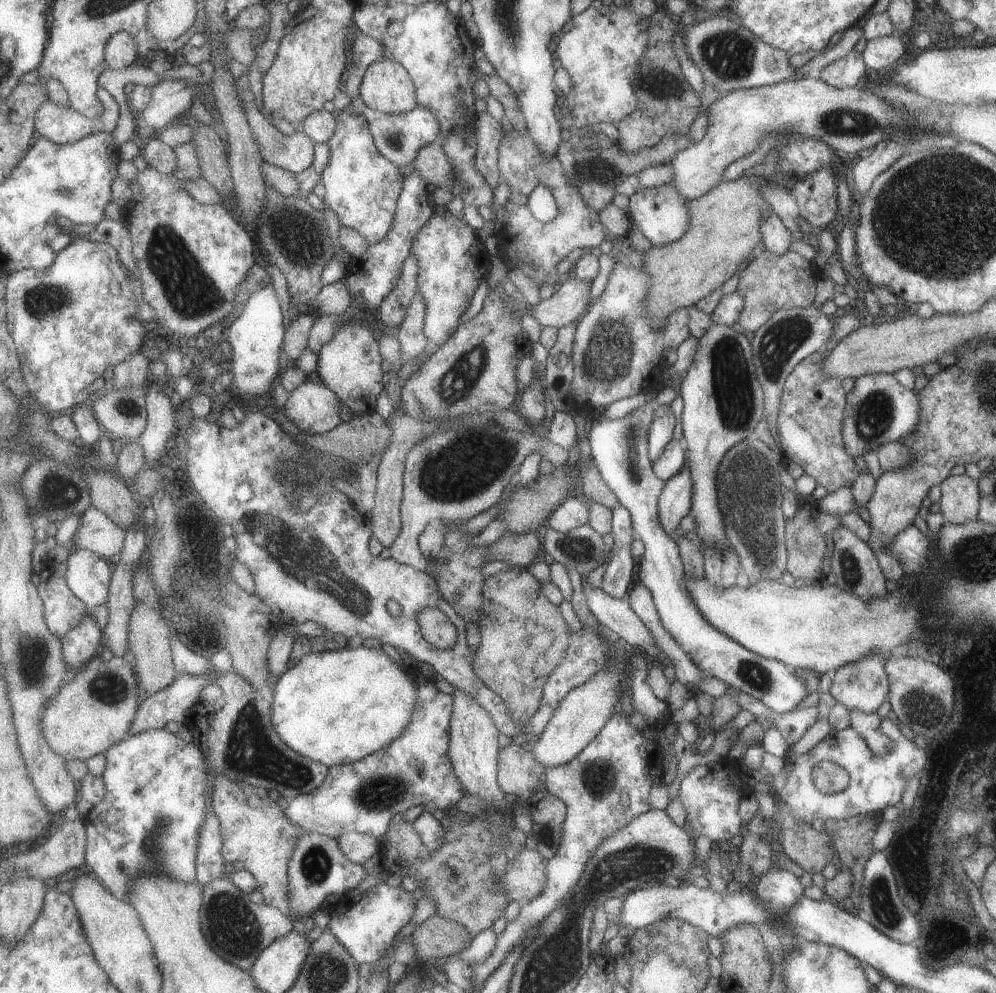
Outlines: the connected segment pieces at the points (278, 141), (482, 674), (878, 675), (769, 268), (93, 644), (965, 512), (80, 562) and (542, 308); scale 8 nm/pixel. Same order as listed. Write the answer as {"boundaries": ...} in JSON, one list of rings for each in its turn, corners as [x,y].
{"boundaries":[[[[242,75],[238,78],[238,89],[244,102],[244,108],[252,123],[255,138],[261,147],[264,160],[278,167],[283,167],[295,174],[305,172],[309,166],[313,166],[316,159],[316,142],[305,132],[295,132],[295,134],[287,135],[283,134],[279,128],[275,128],[269,121],[269,118],[267,118],[265,109],[257,106],[257,100],[255,100],[253,90],[251,90],[251,80],[249,80],[249,76]]],[[[517,566],[510,571],[498,572],[487,577],[484,584],[485,612],[478,624],[481,642],[475,653],[473,667],[479,678],[484,680],[484,684],[501,696],[509,708],[512,708],[515,723],[529,722],[542,706],[545,685],[554,670],[566,659],[572,635],[561,608],[545,597],[541,592],[541,586],[542,583],[537,582],[537,578],[528,568]]],[[[870,653],[854,663],[844,664],[831,673],[827,690],[837,703],[862,713],[875,713],[886,701],[888,678],[882,657]]],[[[767,249],[757,251],[747,262],[746,269],[738,273],[735,292],[742,298],[743,306],[736,327],[740,331],[753,332],[777,309],[811,306],[817,279],[817,270],[813,264],[796,252],[787,251],[776,255]]],[[[90,615],[85,617],[78,627],[72,629],[63,638],[66,664],[77,672],[81,666],[87,665],[95,656],[101,654],[103,630]]],[[[965,473],[947,475],[938,485],[938,501],[944,522],[959,524],[976,519],[980,497],[976,480]]],[[[77,548],[68,557],[67,580],[71,590],[90,609],[110,601],[113,562],[89,549]]],[[[571,274],[562,280],[557,292],[538,305],[529,306],[531,314],[545,327],[561,328],[579,320],[589,301],[590,283],[580,281]]]]}

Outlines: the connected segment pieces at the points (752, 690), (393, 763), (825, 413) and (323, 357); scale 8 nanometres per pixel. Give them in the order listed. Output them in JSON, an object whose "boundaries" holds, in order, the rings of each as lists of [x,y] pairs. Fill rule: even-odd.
{"boundaries":[[[[651,400],[620,419],[590,414],[592,421],[587,433],[590,453],[601,478],[614,492],[617,504],[629,511],[632,532],[644,544],[644,553],[637,560],[639,582],[651,592],[665,632],[703,673],[717,677],[733,690],[760,700],[772,711],[792,711],[805,697],[804,683],[795,676],[793,668],[747,650],[712,627],[690,599],[677,543],[663,532],[658,521],[658,498],[666,482],[653,474],[652,462],[648,459],[648,430],[655,408],[657,402]]],[[[417,669],[412,670],[413,678],[418,684],[416,709],[403,737],[394,740],[384,749],[349,764],[330,767],[330,773],[321,788],[315,792],[305,793],[288,802],[285,813],[304,831],[329,835],[338,839],[344,834],[358,832],[375,835],[380,840],[390,831],[393,820],[400,819],[404,812],[413,806],[424,806],[429,812],[445,813],[452,805],[463,798],[467,790],[457,776],[449,747],[452,739],[452,716],[454,715],[454,696],[444,694],[437,688],[434,680],[425,678]]],[[[856,311],[845,312],[835,318],[832,323],[832,335],[825,346],[808,354],[795,365],[787,375],[780,394],[776,431],[781,444],[781,456],[787,462],[795,462],[804,474],[811,476],[816,484],[823,486],[828,493],[841,487],[851,488],[859,470],[842,445],[841,419],[846,403],[843,379],[840,376],[826,375],[822,371],[822,364],[824,357],[844,336],[861,326]]],[[[363,321],[343,323],[333,338],[321,349],[318,370],[324,384],[351,410],[353,415],[365,415],[377,408],[383,392],[384,358],[379,352],[379,342],[373,328]]]]}

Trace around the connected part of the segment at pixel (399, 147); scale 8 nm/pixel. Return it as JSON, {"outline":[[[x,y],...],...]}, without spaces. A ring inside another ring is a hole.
{"outline":[[[355,100],[353,104],[359,106],[363,110],[362,113],[368,118],[371,134],[374,136],[379,152],[400,167],[405,167],[407,164],[414,164],[419,151],[424,146],[438,142],[441,138],[442,128],[437,117],[431,110],[421,105],[415,108],[414,111],[392,116],[389,113],[373,110],[365,102],[361,104],[361,100]]]}

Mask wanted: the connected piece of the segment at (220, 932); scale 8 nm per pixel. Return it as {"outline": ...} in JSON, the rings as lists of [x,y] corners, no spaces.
{"outline":[[[228,876],[219,877],[204,888],[204,903],[200,911],[202,929],[211,948],[224,961],[252,971],[262,952],[276,940],[293,931],[293,918],[265,902],[256,903]]]}

